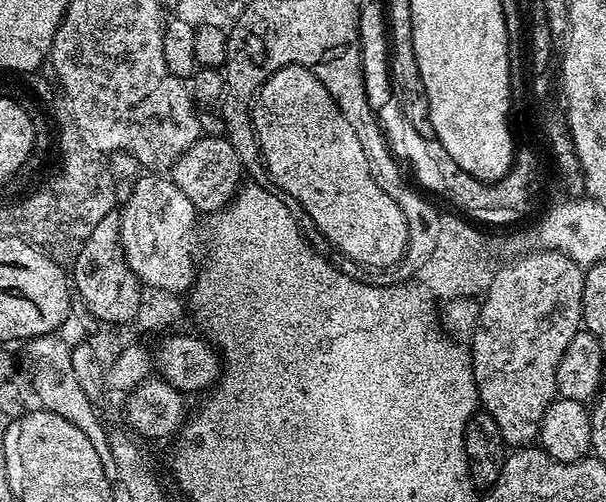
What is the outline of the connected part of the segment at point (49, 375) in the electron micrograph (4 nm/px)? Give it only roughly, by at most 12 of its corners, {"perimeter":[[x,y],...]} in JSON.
{"perimeter":[[30,339],[38,405],[81,428],[119,482],[108,427],[73,372],[71,346]]}

